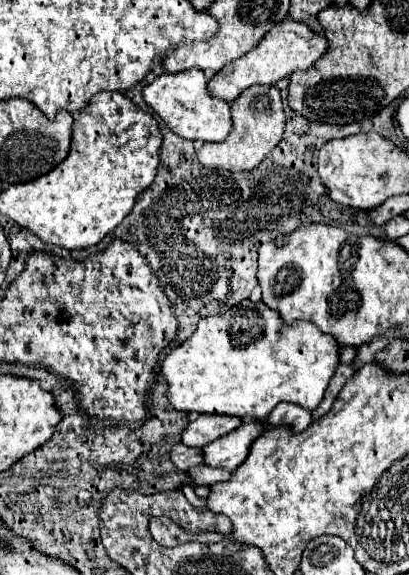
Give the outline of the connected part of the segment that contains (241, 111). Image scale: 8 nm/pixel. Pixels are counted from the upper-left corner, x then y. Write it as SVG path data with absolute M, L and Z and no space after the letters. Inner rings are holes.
M253 85L245 89L231 103L231 119L233 119L233 129L229 137L221 143L205 143L197 151L197 159L205 167L221 167L227 171L255 169L269 155L269 151L281 141L285 129L285 115L283 115L279 89L267 85Z

